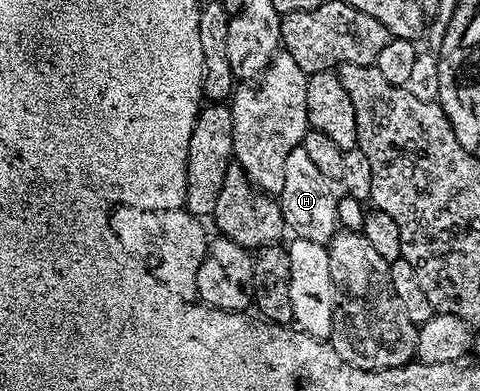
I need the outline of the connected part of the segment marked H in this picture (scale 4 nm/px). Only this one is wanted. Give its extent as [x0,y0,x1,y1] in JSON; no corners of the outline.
[280,145,340,245]

